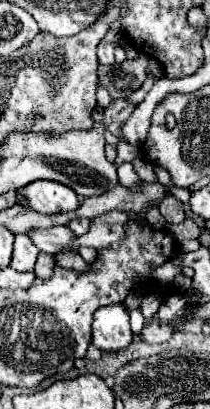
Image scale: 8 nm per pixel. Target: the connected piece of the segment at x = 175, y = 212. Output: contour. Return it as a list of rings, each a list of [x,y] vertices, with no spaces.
[[[173,195],[164,198],[160,202],[158,209],[166,221],[168,223],[170,221],[171,225],[178,225],[186,219],[182,202]]]

